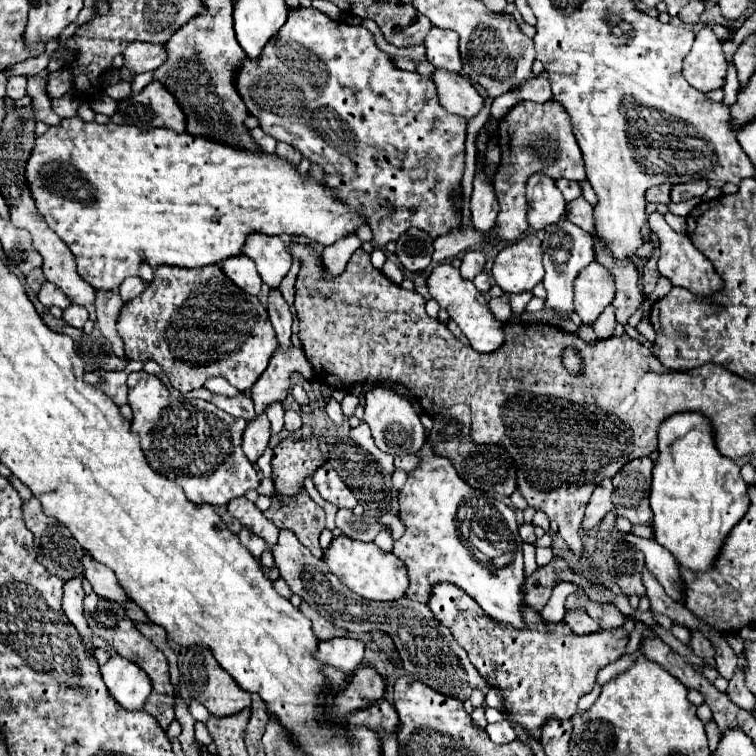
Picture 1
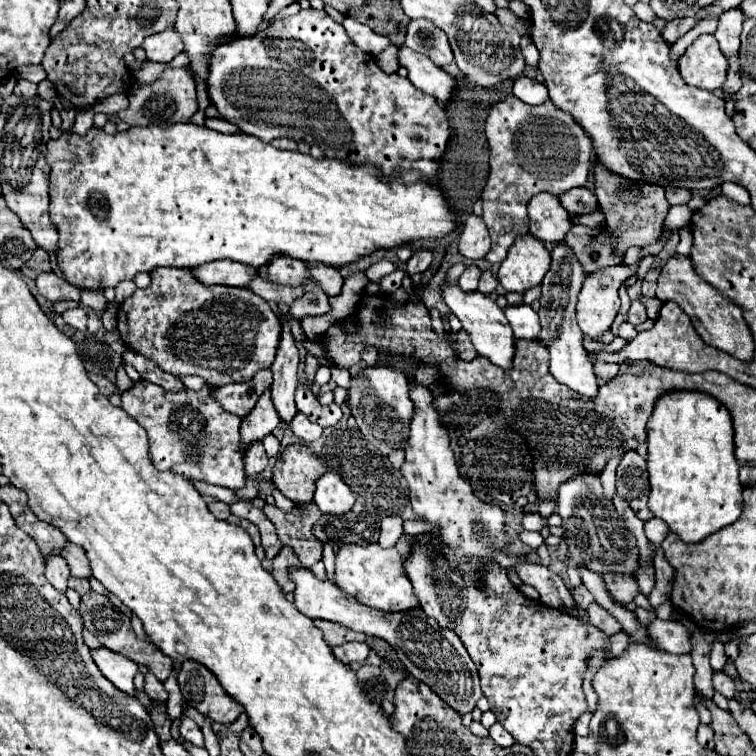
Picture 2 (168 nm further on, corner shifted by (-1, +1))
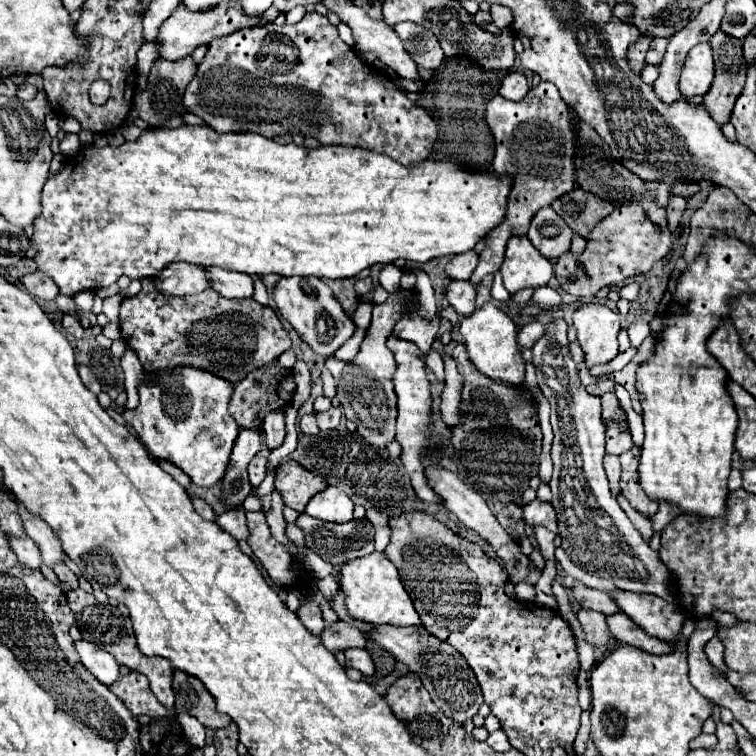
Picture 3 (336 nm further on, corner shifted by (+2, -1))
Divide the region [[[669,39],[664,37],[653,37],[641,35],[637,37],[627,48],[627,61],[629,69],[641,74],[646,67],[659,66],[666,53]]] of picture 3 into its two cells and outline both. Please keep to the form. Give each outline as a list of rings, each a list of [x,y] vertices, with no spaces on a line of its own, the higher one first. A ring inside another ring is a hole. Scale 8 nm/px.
[[[641,35],[637,37],[632,44],[627,48],[627,61],[629,69],[636,72],[637,75],[641,74],[646,67],[645,57],[650,44],[654,41],[653,36]]]
[[[654,37],[654,41],[650,44],[649,50],[645,57],[646,65],[652,67],[659,66],[663,60],[663,56],[666,53],[666,47],[669,43],[669,39],[664,37]]]

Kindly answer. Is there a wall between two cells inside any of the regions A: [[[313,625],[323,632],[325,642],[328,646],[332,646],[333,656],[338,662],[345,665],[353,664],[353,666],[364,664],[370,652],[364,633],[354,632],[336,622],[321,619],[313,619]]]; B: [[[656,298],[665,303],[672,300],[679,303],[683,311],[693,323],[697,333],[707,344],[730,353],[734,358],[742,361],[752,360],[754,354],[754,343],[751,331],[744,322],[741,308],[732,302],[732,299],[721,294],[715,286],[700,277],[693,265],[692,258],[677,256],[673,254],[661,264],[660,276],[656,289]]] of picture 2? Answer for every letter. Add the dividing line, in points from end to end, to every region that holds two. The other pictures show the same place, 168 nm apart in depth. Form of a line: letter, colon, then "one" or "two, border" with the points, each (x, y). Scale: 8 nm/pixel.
A: two, border (364, 642), (347, 640), (332, 647)
B: one

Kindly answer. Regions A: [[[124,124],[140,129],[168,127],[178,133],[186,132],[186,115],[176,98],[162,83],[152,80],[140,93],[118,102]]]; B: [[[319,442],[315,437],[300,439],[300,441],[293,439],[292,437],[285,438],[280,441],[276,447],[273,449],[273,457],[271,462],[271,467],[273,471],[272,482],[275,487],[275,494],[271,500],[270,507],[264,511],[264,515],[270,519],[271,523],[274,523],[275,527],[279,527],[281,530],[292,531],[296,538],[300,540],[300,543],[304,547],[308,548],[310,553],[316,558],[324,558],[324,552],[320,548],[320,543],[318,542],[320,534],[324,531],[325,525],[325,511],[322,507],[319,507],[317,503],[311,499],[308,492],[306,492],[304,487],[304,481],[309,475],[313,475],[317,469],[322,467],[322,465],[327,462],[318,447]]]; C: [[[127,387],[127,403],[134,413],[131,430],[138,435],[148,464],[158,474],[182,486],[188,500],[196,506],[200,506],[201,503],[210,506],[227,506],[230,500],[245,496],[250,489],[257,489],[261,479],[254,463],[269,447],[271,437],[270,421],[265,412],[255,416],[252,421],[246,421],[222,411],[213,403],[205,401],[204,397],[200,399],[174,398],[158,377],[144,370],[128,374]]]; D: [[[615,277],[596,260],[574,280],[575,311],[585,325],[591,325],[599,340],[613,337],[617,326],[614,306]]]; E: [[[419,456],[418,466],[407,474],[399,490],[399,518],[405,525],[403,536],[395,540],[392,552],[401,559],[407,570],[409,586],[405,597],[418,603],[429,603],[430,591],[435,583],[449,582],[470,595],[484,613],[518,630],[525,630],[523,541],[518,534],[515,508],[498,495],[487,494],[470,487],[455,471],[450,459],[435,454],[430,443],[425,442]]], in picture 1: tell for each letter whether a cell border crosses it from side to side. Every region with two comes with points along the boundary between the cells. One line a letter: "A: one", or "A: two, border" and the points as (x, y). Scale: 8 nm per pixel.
A: one
B: two, border (304, 490), (302, 489), (292, 496), (275, 494)
C: two, border (249, 421), (241, 436), (240, 445), (243, 454), (253, 464)
D: two, border (610, 305), (604, 309), (592, 325)
E: one

